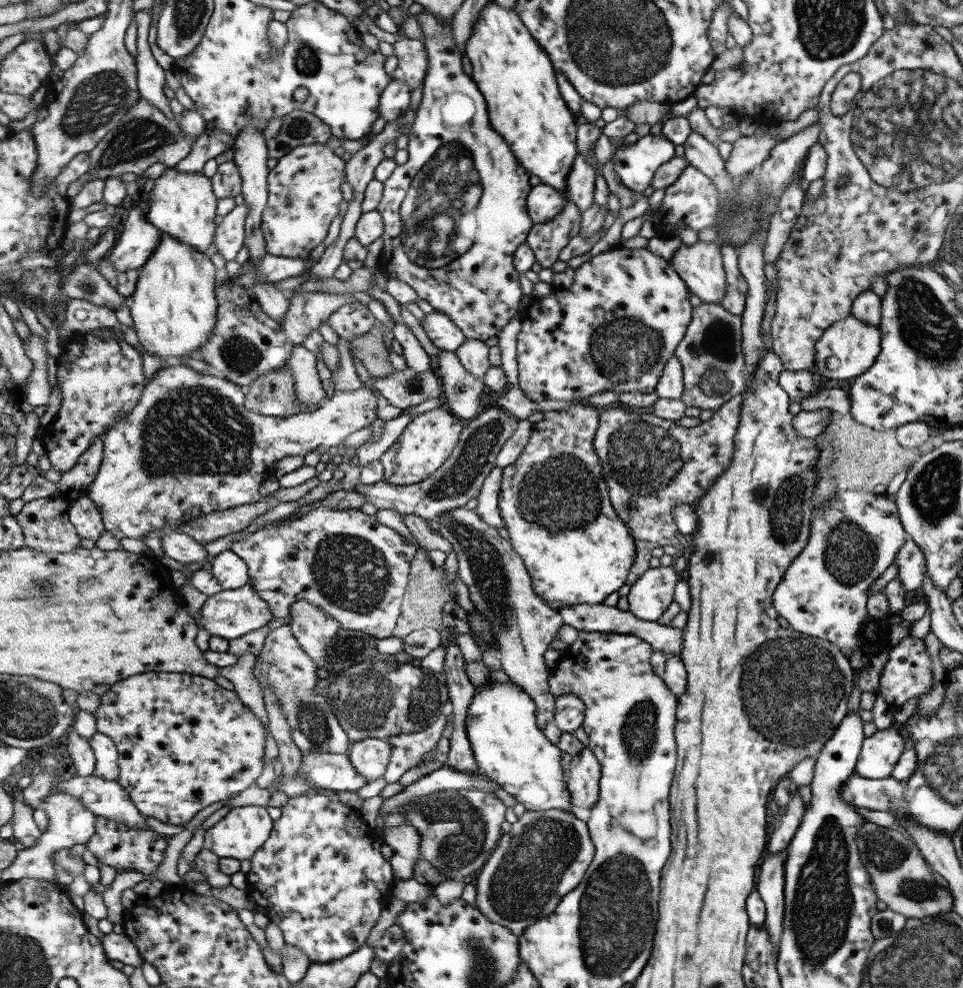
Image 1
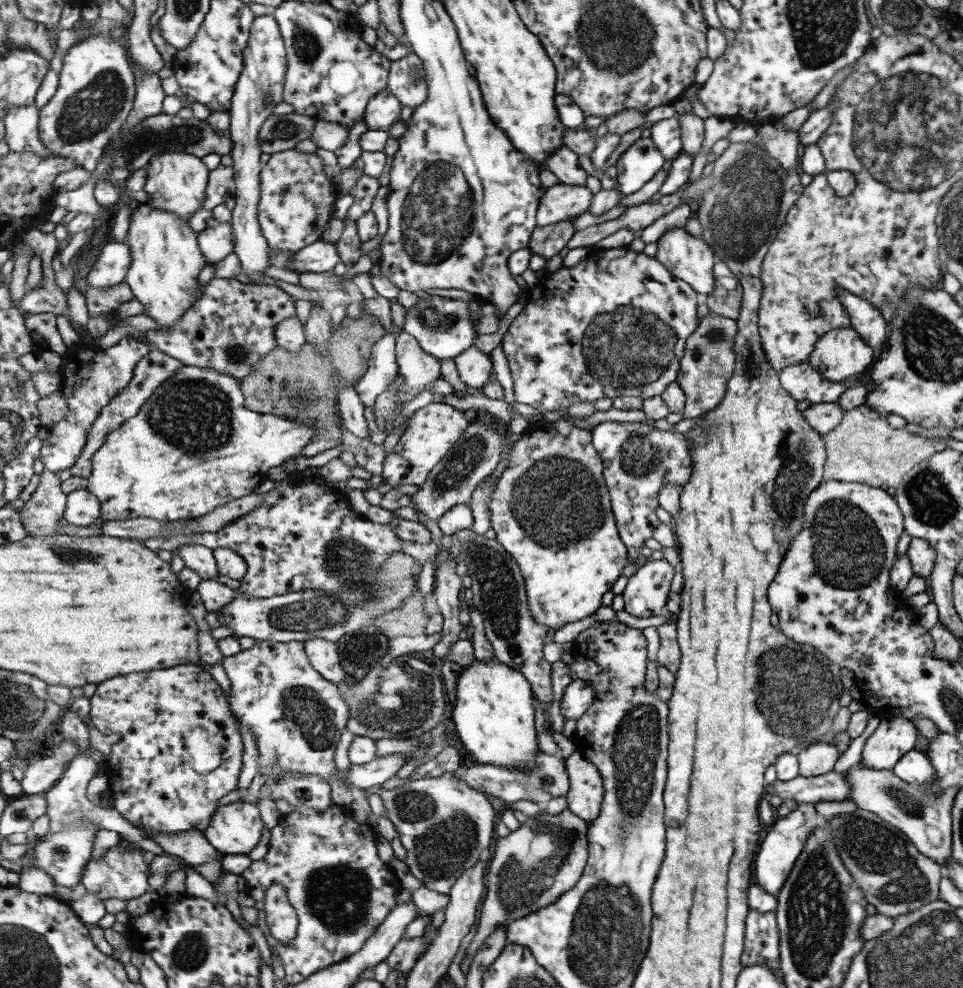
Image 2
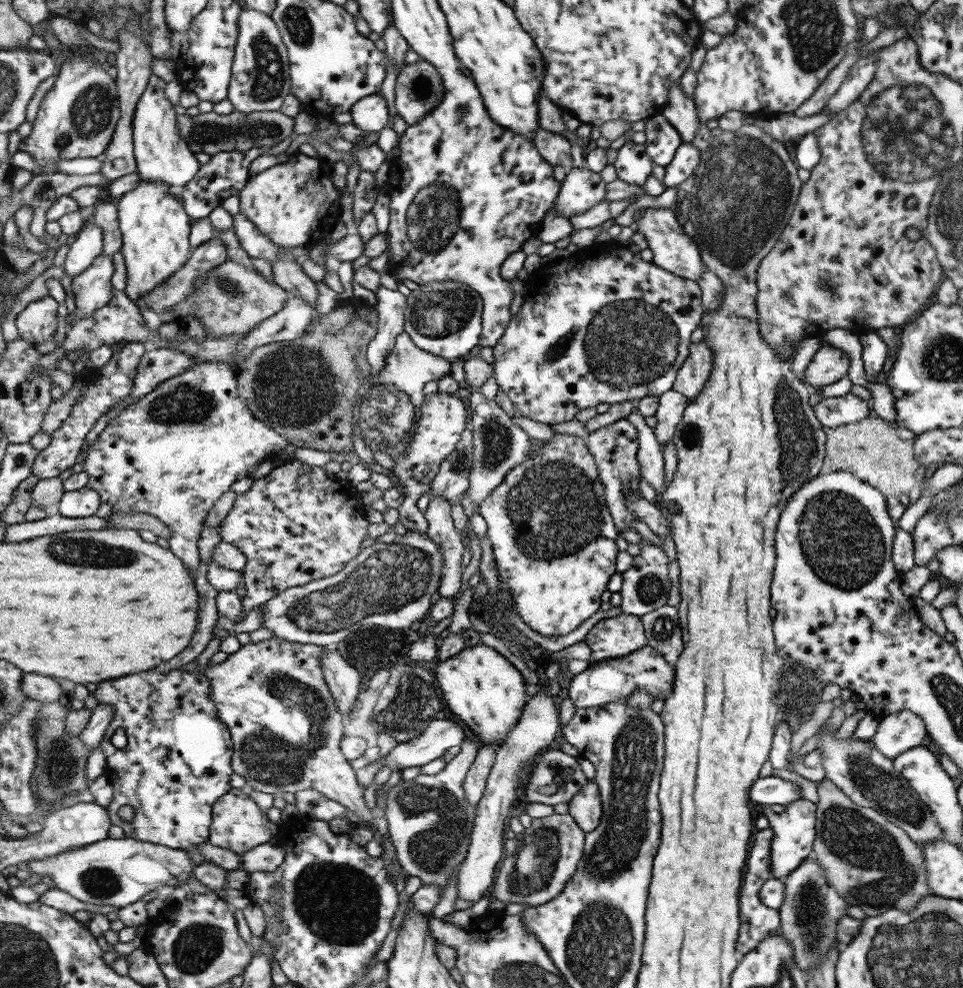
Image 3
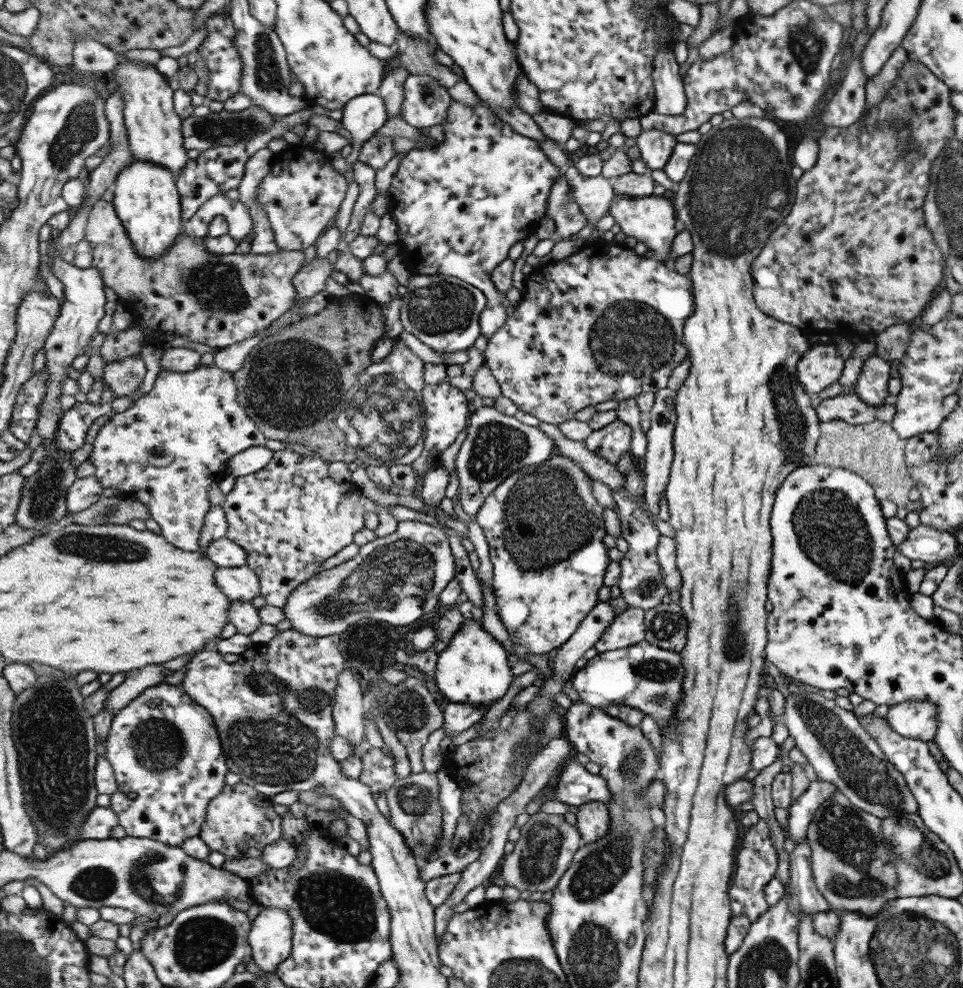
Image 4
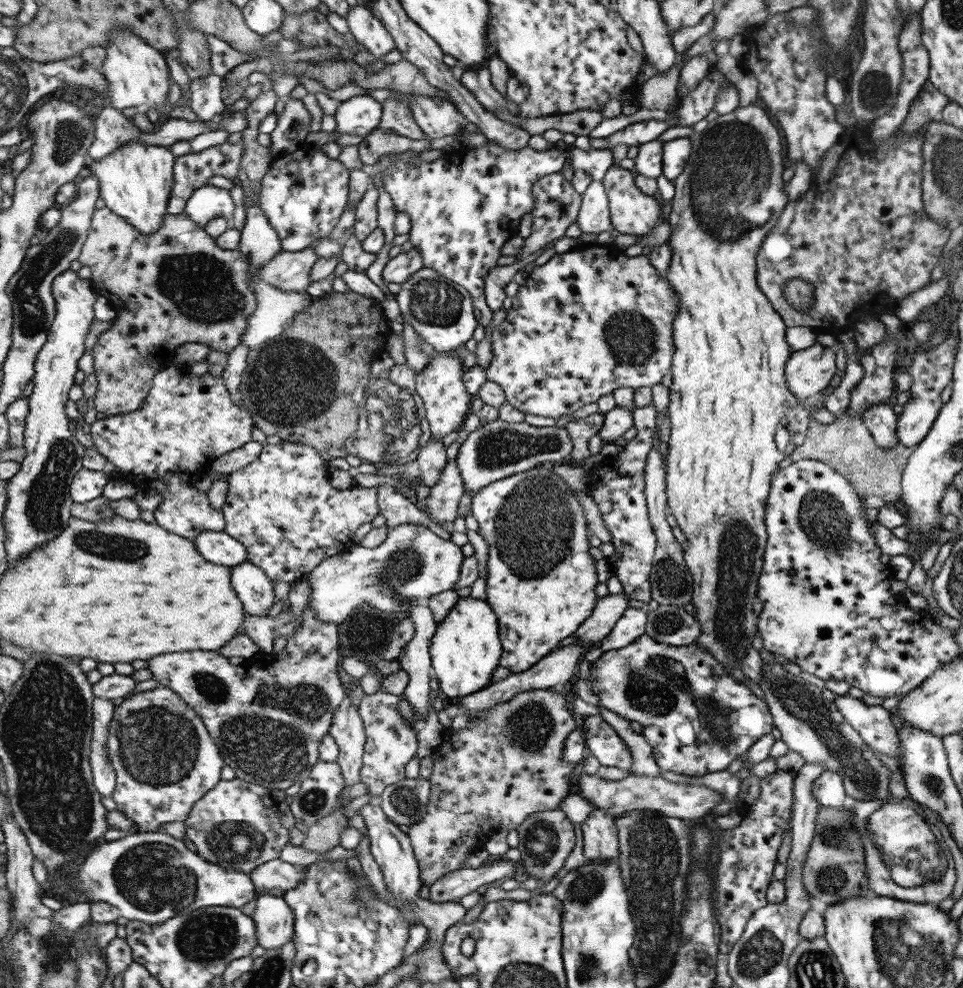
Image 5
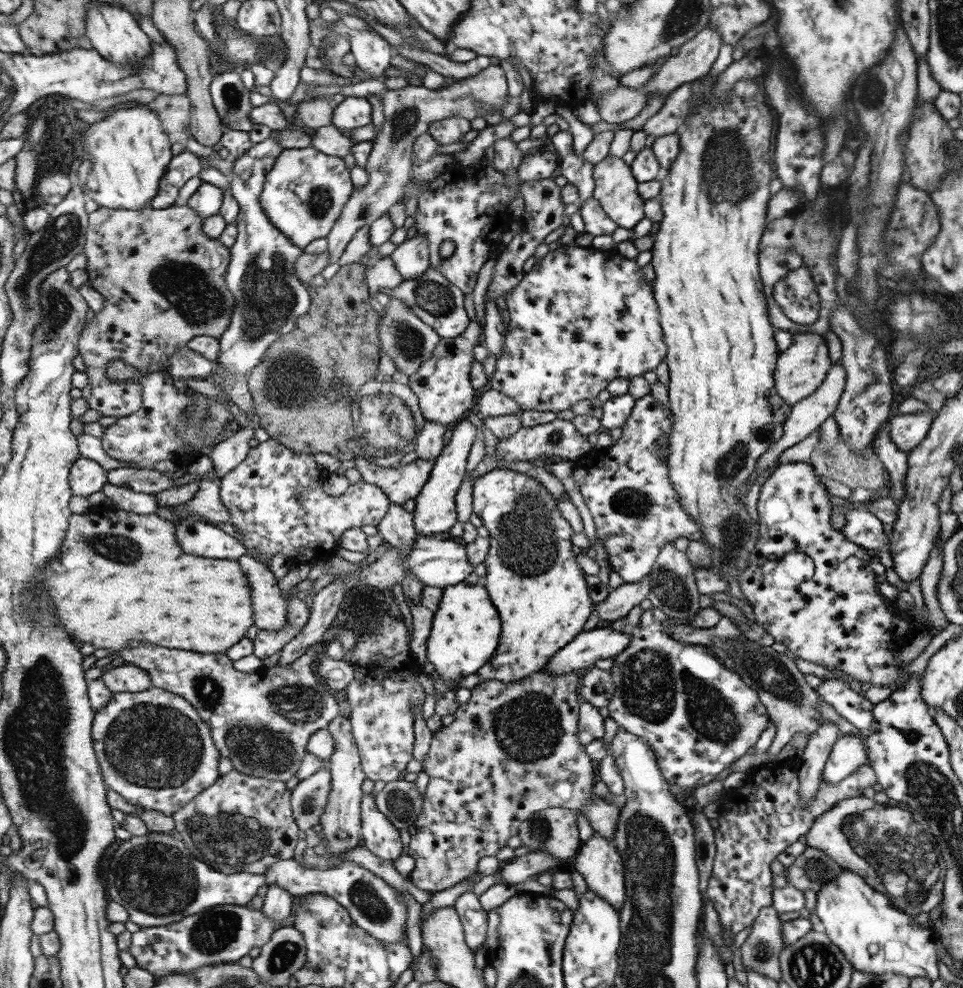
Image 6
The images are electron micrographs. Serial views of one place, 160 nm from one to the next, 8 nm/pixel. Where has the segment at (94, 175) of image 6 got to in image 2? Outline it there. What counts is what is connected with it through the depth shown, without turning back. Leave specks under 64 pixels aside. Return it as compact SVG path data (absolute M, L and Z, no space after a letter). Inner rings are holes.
M149 203L139 204L131 213L126 240L132 250L133 262L124 282L127 282L131 287L134 298L146 306L144 313L155 318L160 324L159 329L175 326L192 307L191 302L193 300L197 302L197 296L200 296L199 298L203 296L203 291L202 294L197 293L199 292L197 276L203 272L207 260L202 253L198 233L199 230L189 225L177 213L156 209Z

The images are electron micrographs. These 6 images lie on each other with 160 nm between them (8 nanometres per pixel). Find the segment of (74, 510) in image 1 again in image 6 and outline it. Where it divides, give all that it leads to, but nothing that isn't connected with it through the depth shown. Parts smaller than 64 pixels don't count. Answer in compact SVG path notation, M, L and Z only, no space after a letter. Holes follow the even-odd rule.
M83 456L71 468L70 484L77 497L87 497L101 492L108 482L108 470L96 460Z

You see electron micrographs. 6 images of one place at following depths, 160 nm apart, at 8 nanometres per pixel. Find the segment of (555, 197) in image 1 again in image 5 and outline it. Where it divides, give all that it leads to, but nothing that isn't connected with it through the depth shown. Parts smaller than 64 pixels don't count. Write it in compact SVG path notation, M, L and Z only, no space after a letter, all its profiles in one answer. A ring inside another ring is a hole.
M593 181L582 194L582 205L576 220L582 232L601 234L614 229L610 215L610 200L605 185Z

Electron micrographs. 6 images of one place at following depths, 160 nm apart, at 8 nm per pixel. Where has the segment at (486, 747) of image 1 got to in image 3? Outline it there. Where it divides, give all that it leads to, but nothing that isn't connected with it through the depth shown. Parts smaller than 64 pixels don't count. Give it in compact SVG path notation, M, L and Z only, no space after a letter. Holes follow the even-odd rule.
M481 642L468 645L459 654L440 661L435 672L451 713L477 733L484 744L499 741L501 746L518 725L530 700L523 674L503 654Z

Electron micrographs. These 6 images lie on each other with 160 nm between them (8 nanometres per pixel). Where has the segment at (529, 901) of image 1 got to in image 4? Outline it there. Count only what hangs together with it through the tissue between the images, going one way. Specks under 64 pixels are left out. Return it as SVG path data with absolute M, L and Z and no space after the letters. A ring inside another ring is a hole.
M543 811L529 816L529 820L520 829L521 835L516 840L514 849L506 856L499 868L501 877L508 886L513 886L517 890L525 892L549 892L559 884L561 877L571 868L573 859L577 851L585 844L580 830L576 825L571 826L565 822L565 816L560 814L547 814Z

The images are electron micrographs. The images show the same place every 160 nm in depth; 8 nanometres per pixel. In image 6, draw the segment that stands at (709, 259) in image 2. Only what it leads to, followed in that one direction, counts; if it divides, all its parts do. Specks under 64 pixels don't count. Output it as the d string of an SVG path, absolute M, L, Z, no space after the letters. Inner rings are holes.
M609 154L594 166L596 187L592 194L620 227L630 232L643 218L643 199L630 164Z

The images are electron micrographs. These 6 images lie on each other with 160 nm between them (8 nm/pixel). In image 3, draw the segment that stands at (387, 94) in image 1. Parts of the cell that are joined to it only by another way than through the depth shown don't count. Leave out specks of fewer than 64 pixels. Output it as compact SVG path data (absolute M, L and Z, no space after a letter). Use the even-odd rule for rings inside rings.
M379 93L362 98L348 113L351 122L367 133L383 130L391 118L389 104Z

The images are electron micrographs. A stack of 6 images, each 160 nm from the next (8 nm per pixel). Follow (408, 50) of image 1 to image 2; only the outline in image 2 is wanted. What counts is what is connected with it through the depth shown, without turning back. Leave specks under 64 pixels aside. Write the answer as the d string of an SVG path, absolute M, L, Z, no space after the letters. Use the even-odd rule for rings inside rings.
M413 50L409 56L393 62L387 89L400 98L403 106L409 106L413 110L428 100L426 69L422 58Z

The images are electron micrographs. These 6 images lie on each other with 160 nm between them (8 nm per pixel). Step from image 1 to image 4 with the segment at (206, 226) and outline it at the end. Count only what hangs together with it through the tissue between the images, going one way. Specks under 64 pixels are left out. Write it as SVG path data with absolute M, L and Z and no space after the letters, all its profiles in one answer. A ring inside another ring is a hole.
M123 62L114 71L117 90L125 103L125 124L135 159L151 161L169 167L178 178L187 164L187 149L182 131L184 118L179 116L174 103L174 91L169 80L155 66L145 62Z

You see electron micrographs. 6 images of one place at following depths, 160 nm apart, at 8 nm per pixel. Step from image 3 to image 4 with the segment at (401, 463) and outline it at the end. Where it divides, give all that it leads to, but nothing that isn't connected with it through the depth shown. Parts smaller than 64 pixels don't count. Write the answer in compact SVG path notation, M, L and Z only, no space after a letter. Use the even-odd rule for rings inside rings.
M448 378L436 385L427 385L423 389L423 407L426 412L426 423L425 432L426 437L424 438L424 449L422 453L416 458L416 460L411 464L413 470L417 472L417 486L421 488L419 497L422 496L423 487L425 484L425 475L428 474L429 469L435 463L442 460L443 453L457 440L457 437L465 428L467 424L470 423L469 412L469 401L467 396L463 394L463 391L456 387Z

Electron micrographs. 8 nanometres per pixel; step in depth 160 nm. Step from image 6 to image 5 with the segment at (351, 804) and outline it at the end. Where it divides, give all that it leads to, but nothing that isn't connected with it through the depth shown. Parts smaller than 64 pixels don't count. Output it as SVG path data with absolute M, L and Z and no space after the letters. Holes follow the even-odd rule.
M346 696L336 710L331 735L340 746L340 756L337 762L341 765L347 788L362 782L362 769L367 742L364 720L358 707Z

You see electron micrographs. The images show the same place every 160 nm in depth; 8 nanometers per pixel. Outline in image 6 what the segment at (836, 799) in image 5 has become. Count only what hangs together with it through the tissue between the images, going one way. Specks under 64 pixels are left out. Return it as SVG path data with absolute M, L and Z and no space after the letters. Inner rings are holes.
M844 734L838 736L832 744L829 756L822 768L822 778L834 785L842 778L864 766L866 763L865 747L859 735Z

